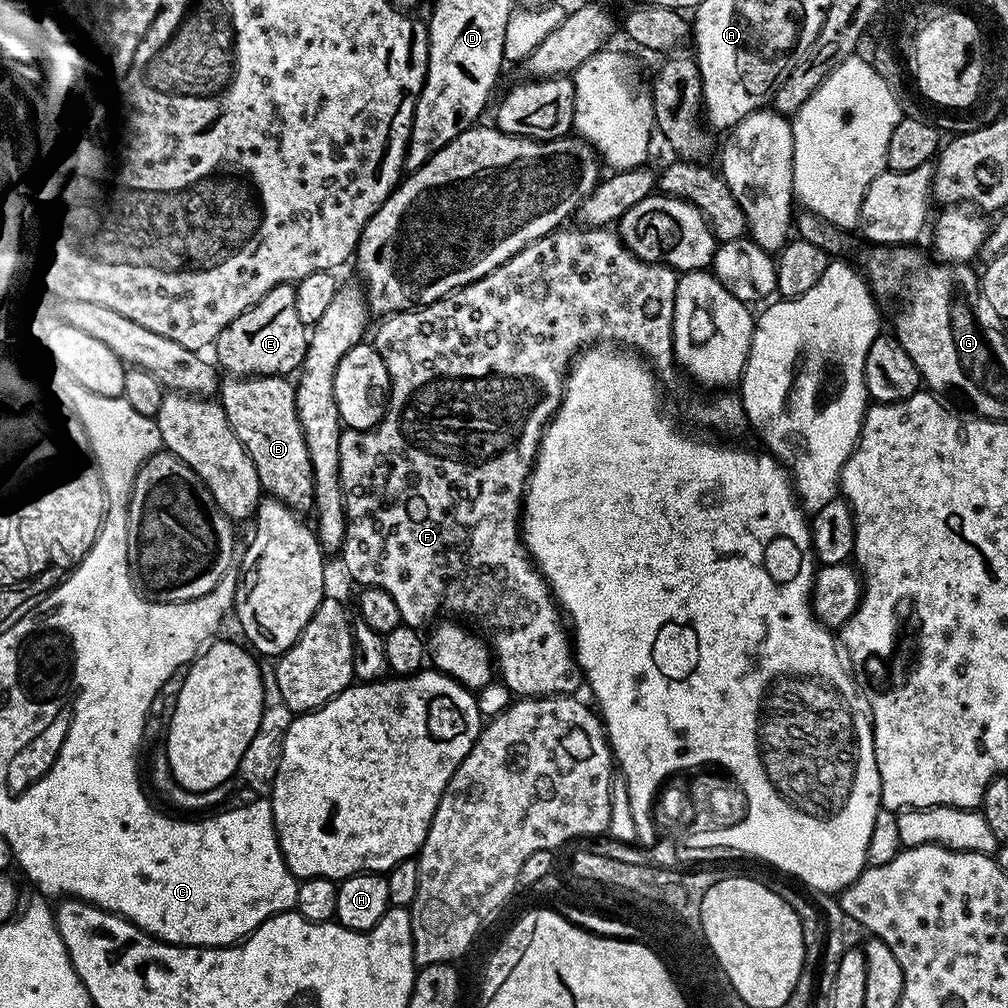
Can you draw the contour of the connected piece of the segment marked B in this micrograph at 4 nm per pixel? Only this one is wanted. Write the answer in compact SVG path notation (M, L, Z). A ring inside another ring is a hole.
M282 376L232 378L229 381L221 389L220 400L238 442L242 442L246 454L250 454L254 462L254 470L258 470L261 489L269 497L283 502L291 512L311 513L316 506L314 470L300 421L296 384Z

